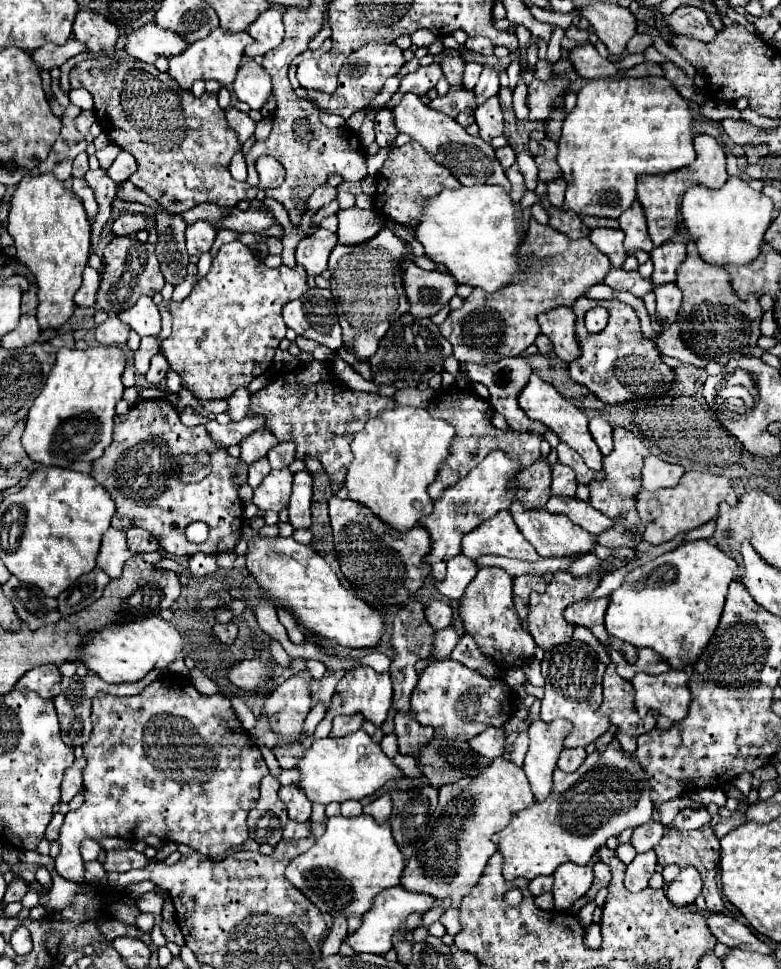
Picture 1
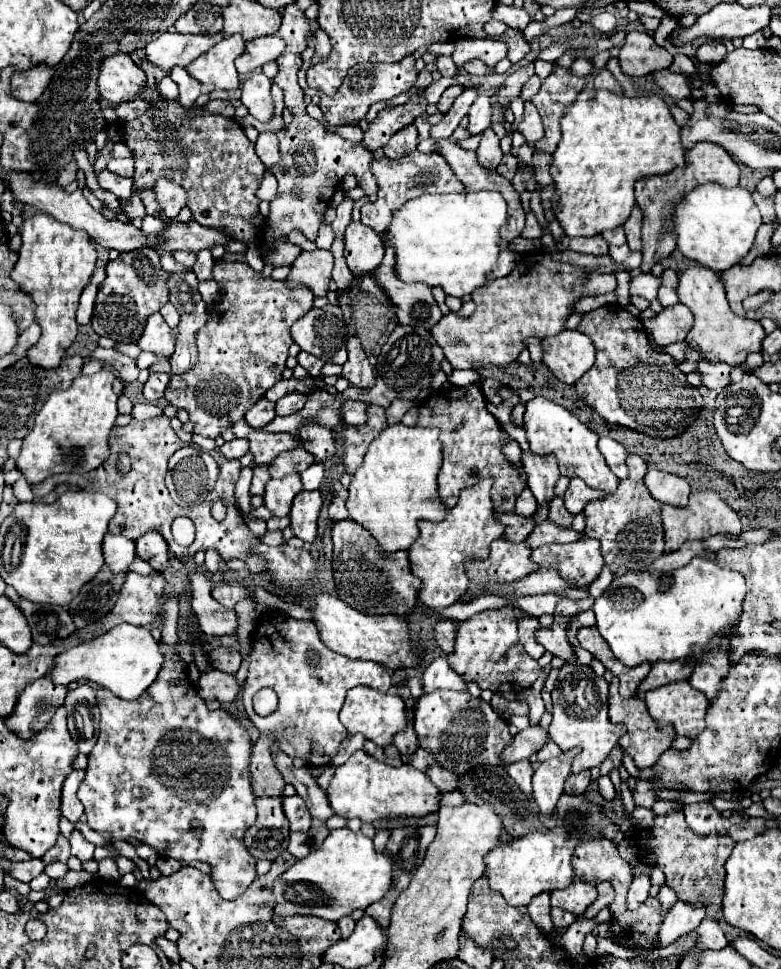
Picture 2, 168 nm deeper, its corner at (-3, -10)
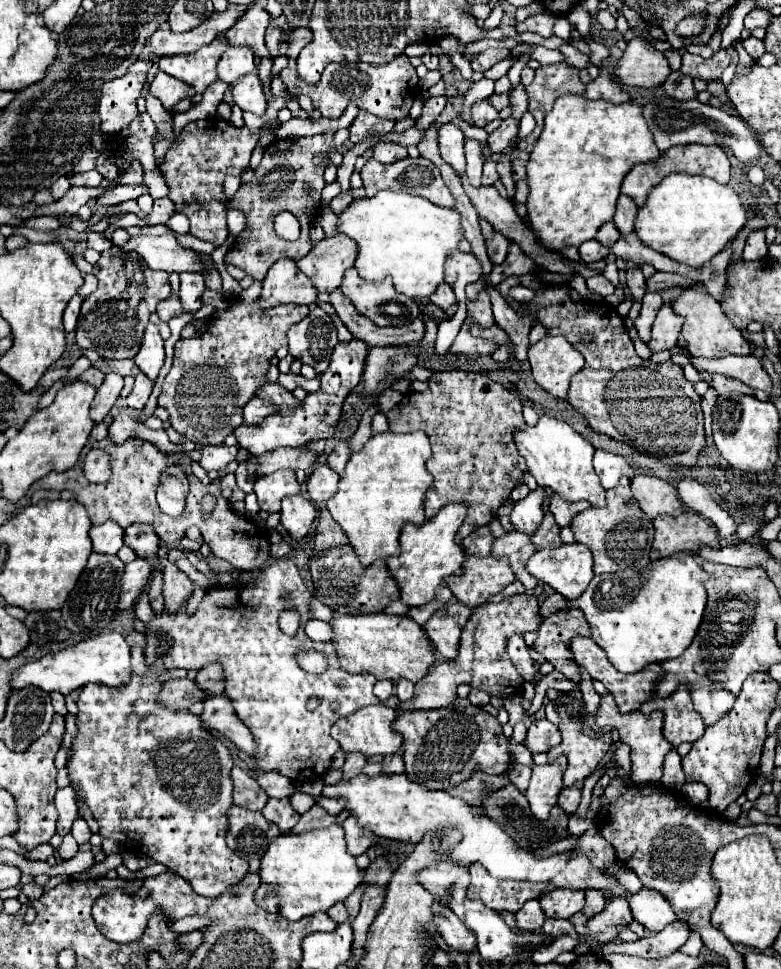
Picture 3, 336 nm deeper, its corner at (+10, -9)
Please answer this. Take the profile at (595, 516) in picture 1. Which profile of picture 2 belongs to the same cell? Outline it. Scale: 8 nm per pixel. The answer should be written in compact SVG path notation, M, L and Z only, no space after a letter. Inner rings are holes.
M545 519L543 523L539 523L533 533L527 537L527 545L531 549L535 547L541 547L541 545L547 545L547 543L571 543L571 541L577 541L581 539L583 535L577 533L573 527L569 529L563 529L563 527L557 527L557 523Z

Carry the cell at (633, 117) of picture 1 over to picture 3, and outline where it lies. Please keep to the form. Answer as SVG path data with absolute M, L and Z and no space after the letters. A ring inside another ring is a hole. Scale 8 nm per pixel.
M570 94L558 98L554 108L544 118L544 130L542 130L540 138L536 140L536 146L530 152L530 162L526 164L526 182L528 182L528 188L530 188L530 194L528 194L528 200L526 200L526 208L528 208L528 222L530 222L530 228L536 234L536 240L540 244L544 244L548 250L562 250L562 248L568 248L568 246L576 246L578 248L582 242L592 240L596 236L596 232L600 230L600 226L604 222L612 220L614 210L616 210L616 200L620 196L620 184L622 184L622 178L628 174L628 170L634 164L638 164L638 162L650 162L650 160L656 160L658 156L660 156L660 150L656 148L656 142L654 142L652 134L648 132L646 120L642 118L642 108L638 104L634 104L634 102L612 104L608 100L588 100L584 96L570 96Z

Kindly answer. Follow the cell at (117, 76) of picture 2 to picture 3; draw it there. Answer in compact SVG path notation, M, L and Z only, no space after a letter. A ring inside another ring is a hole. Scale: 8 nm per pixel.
M126 74L110 80L102 88L100 98L100 130L102 134L116 136L122 128L128 128L136 118L136 100L146 82L146 74Z

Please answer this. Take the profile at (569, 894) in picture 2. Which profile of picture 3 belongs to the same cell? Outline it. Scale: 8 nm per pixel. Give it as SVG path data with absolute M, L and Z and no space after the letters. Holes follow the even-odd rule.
M554 888L540 896L540 906L548 918L570 918L584 908L584 892Z

